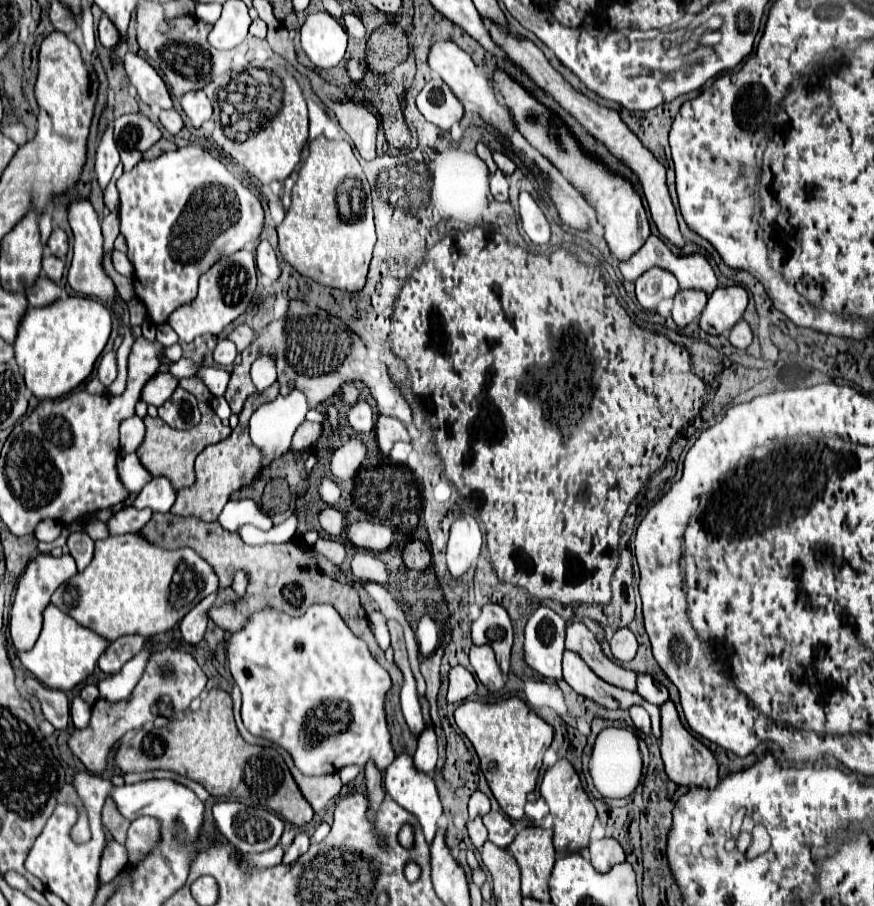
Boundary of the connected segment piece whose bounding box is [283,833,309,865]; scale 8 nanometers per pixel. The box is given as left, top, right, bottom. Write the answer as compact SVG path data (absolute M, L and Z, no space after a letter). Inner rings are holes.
M299 833L299 835L295 837L295 841L291 843L291 847L285 851L283 863L285 863L285 865L291 865L291 863L297 861L307 849L309 849L309 837L307 837L305 833Z

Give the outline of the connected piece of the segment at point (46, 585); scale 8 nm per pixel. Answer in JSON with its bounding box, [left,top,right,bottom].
[9,553,77,651]

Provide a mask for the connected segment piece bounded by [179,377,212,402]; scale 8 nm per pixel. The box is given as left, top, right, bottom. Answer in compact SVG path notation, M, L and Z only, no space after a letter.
M198 377L182 378L179 381L180 387L193 394L198 401L209 402L212 396L205 388L205 384Z

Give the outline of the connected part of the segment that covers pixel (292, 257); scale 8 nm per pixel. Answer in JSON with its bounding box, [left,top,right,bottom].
[277,137,375,293]

